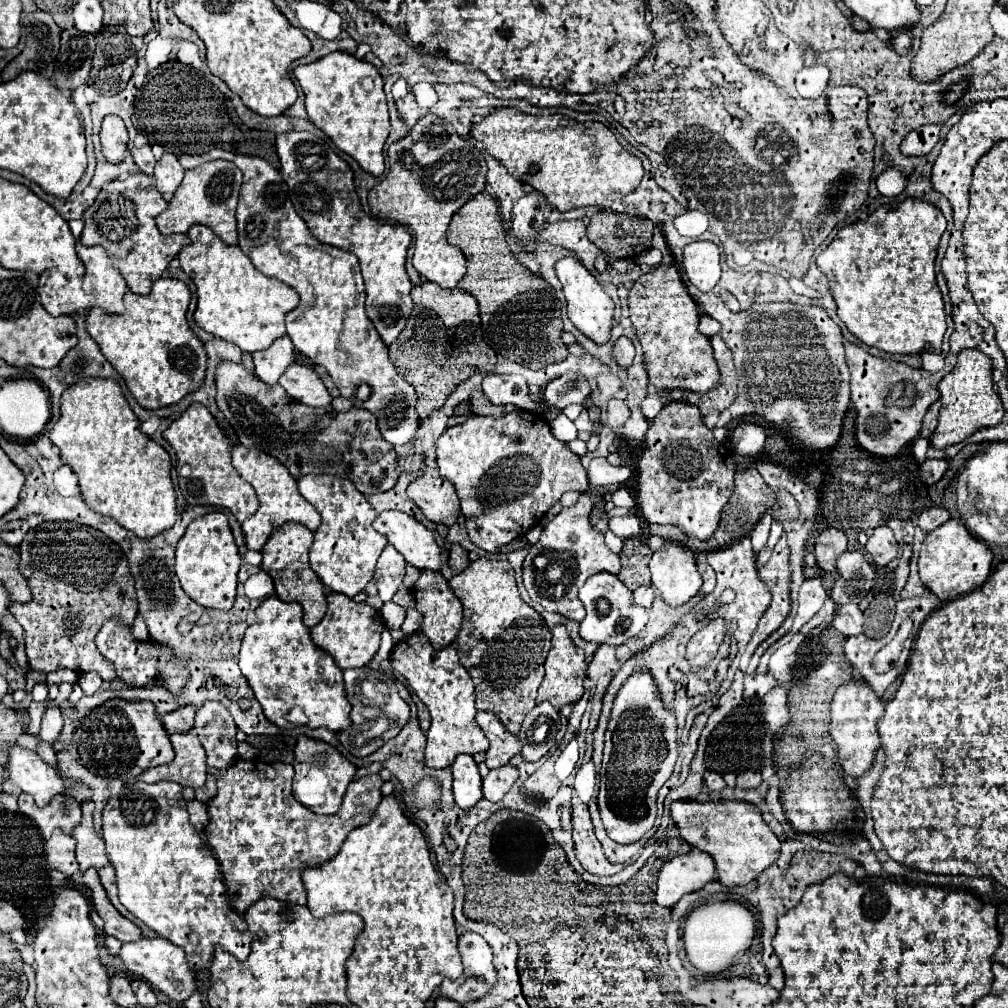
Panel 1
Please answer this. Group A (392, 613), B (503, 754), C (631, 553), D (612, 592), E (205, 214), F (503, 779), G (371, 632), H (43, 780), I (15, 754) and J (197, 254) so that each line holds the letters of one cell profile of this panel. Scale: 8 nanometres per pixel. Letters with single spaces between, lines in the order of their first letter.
A
B
C
D
E
F
G
H I
J

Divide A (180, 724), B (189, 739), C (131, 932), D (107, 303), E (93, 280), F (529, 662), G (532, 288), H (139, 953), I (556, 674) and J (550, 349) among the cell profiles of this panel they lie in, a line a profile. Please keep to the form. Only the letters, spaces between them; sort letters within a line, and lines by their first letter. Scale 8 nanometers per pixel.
A
B
C
D E
F
G J
H
I

